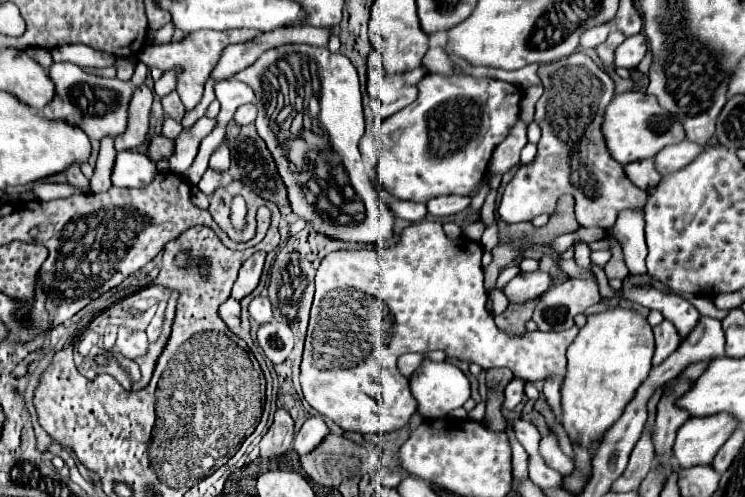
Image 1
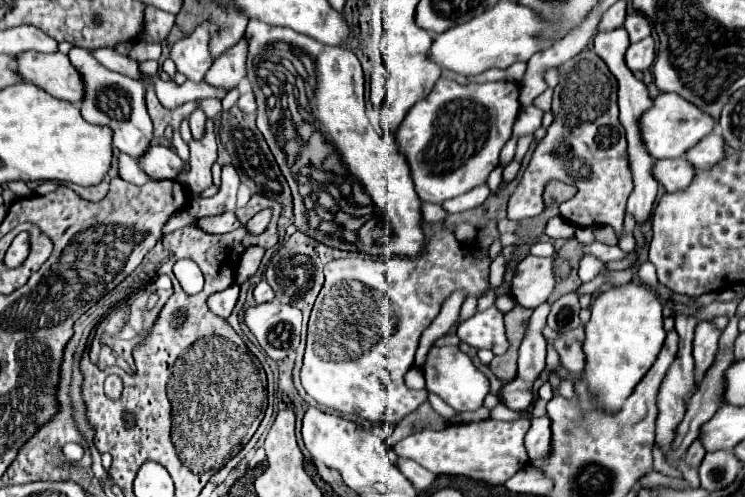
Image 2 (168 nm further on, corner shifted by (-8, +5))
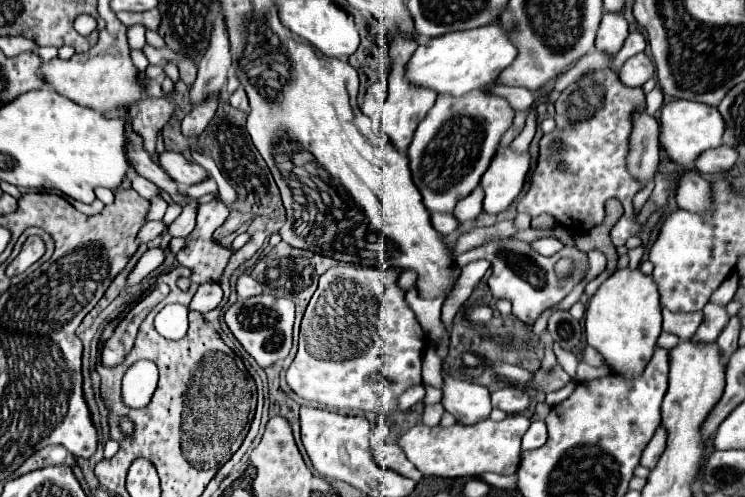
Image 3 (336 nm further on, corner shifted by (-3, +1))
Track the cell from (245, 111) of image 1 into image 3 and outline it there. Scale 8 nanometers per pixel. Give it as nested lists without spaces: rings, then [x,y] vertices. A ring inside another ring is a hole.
[[[239,86],[233,94],[231,94],[231,106],[235,106],[235,108],[239,108],[239,110],[245,110],[245,112],[249,112],[249,102],[247,102],[247,94],[245,94],[245,90]]]

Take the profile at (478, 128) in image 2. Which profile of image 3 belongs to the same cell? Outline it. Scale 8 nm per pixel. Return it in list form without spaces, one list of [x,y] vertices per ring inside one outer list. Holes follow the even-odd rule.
[[[483,90],[463,98],[447,98],[443,94],[437,98],[427,120],[419,122],[407,152],[413,182],[429,212],[451,214],[455,204],[475,190],[513,116],[515,112],[505,98]]]

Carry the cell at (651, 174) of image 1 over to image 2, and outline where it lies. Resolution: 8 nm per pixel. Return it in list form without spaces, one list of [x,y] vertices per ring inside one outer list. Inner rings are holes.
[[[664,158],[656,160],[652,174],[658,184],[662,184],[668,192],[682,190],[694,178],[694,166],[686,162],[686,158]]]

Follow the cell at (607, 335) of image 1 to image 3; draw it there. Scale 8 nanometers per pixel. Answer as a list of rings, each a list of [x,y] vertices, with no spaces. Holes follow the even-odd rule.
[[[639,268],[615,270],[589,300],[585,310],[585,334],[587,344],[603,354],[615,374],[639,374],[649,362],[661,334],[661,306],[655,280],[643,274]]]

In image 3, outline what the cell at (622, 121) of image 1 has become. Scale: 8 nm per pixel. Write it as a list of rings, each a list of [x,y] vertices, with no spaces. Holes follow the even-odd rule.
[[[673,100],[661,108],[659,144],[667,150],[671,160],[677,164],[691,166],[701,156],[701,152],[721,146],[723,132],[725,132],[725,120],[719,114],[719,110],[713,106],[705,106],[701,102],[691,102],[691,100]]]

